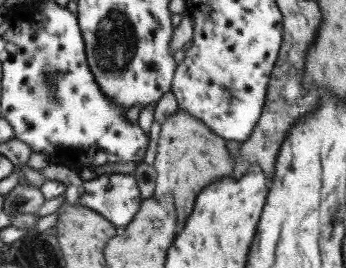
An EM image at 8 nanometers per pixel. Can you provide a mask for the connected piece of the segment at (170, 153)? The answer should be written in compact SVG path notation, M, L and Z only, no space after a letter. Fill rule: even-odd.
M177 108L160 124L158 135L152 163L156 173L152 197L173 204L176 227L181 229L190 215L194 197L214 179L231 175L234 160L229 157L226 141L222 137L215 135L200 119L181 108Z

